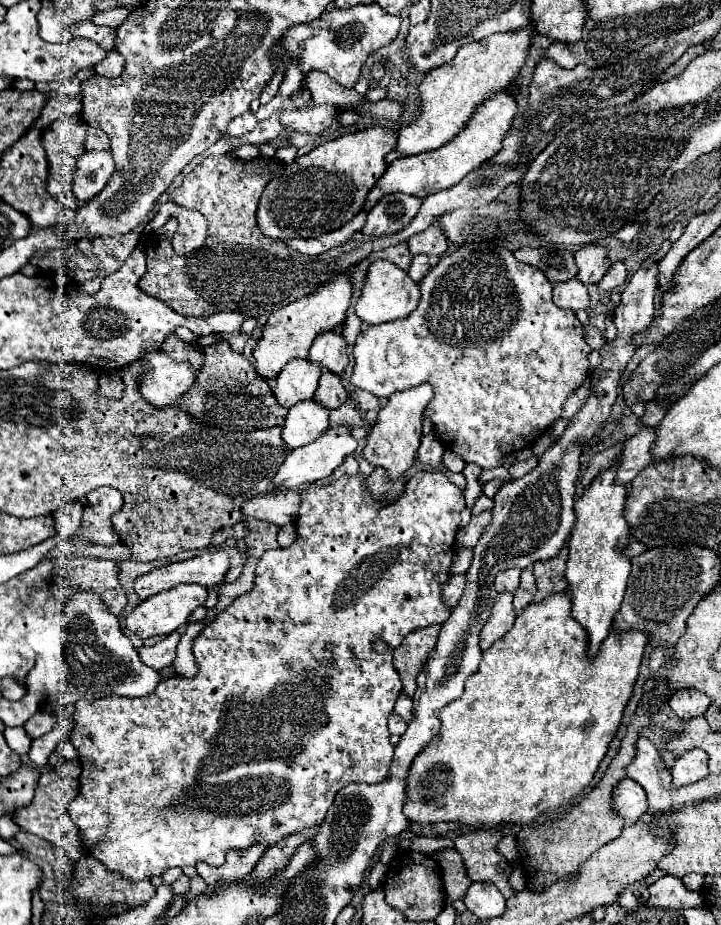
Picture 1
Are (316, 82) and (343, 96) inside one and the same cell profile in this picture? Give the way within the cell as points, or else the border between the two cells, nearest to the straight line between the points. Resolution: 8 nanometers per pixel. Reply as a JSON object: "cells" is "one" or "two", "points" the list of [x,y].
{"cells":"one","points":[[332,95]]}

